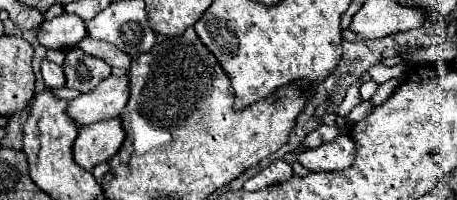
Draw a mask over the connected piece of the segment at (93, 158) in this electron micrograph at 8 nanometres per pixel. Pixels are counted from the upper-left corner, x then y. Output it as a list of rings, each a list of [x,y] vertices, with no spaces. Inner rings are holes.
[[[119,117],[79,127],[79,135],[73,145],[75,163],[91,171],[97,163],[109,161],[119,151],[123,139],[125,131]]]

